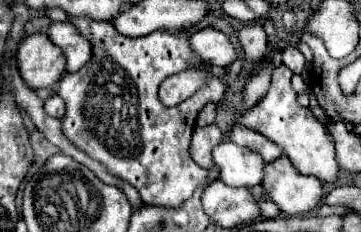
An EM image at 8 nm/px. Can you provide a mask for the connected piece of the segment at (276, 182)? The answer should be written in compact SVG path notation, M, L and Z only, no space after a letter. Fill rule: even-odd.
M281 156L265 166L261 186L279 210L289 216L313 210L323 198L323 182L315 176L299 174L289 164L287 156Z

